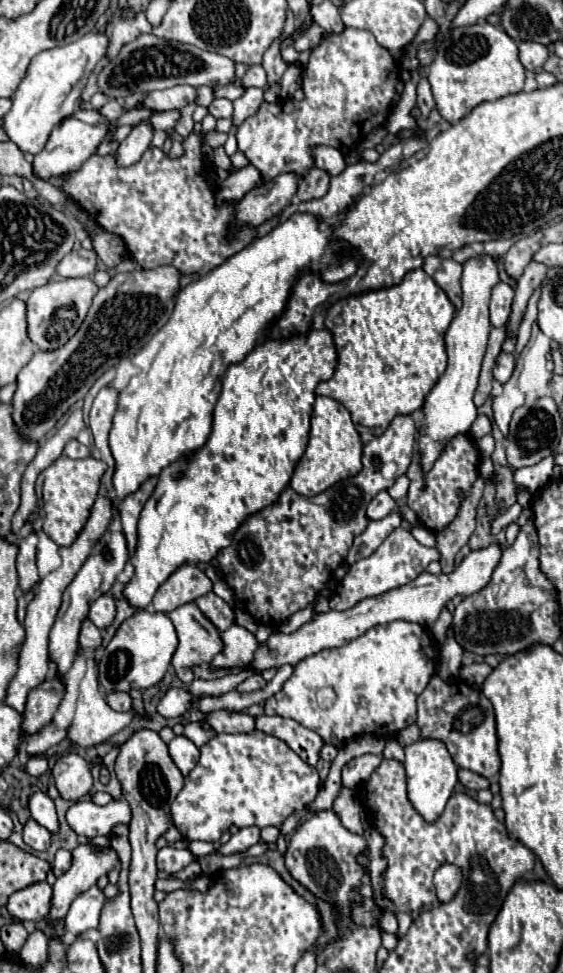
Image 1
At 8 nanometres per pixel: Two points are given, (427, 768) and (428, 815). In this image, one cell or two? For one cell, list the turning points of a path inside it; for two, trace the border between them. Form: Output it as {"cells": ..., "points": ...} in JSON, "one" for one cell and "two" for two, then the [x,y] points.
{"cells":"one","points":[[420,784]]}

